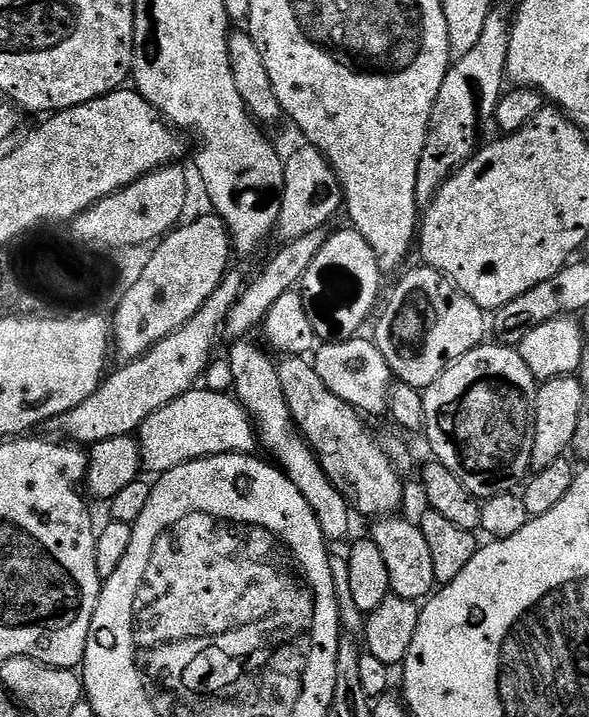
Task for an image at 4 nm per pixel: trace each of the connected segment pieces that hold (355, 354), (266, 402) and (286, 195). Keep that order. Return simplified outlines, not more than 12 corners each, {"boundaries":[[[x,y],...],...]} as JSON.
{"boundaries":[[[371,339],[321,343],[318,378],[383,417],[394,377]],[[248,338],[226,352],[259,447],[310,502],[325,540],[353,509],[292,420],[277,361]],[[303,146],[284,161],[275,235],[328,226],[344,192],[328,159]]]}

